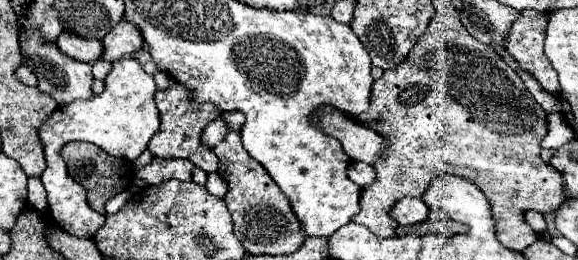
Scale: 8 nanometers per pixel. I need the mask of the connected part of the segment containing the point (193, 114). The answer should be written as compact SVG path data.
M176 83L170 89L166 89L166 91L158 91L156 93L156 103L158 103L158 109L160 109L162 127L154 135L154 139L150 139L148 149L156 157L163 159L188 159L194 165L202 167L206 173L214 173L218 169L218 157L214 155L214 151L202 147L200 142L204 128L214 117L220 115L220 111L214 109L214 105L200 105L198 109L194 109L194 105L190 105L190 97L186 97L186 89L182 89L182 85L176 85Z

